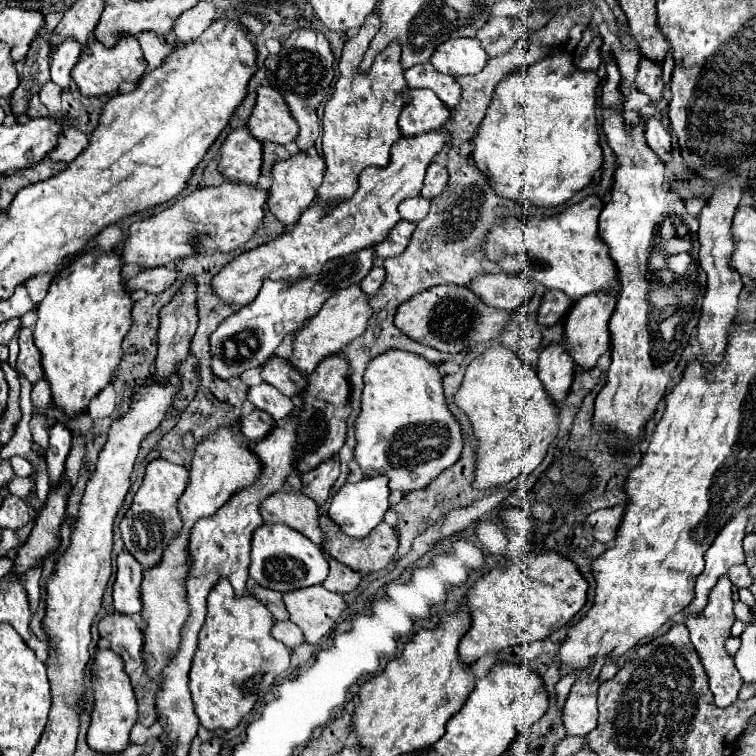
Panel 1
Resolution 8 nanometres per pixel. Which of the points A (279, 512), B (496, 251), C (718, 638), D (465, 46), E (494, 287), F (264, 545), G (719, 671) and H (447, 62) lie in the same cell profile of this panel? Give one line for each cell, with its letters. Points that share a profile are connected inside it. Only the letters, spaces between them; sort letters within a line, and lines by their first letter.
A
B
C G
D H
E
F

